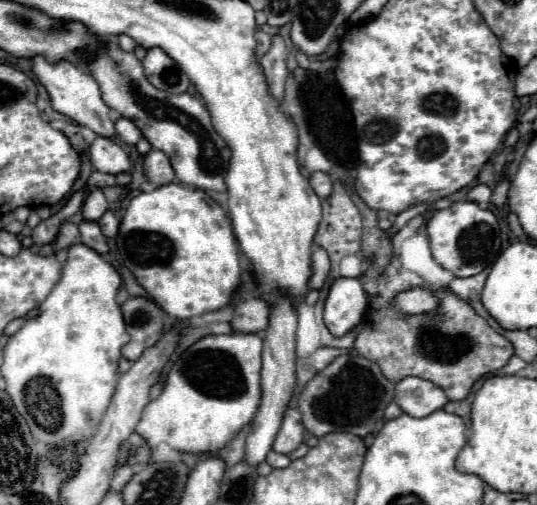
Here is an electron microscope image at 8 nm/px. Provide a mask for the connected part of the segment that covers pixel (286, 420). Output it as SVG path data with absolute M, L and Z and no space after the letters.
M289 408L283 416L283 424L275 436L273 452L279 454L291 454L301 442L303 442L303 424L301 424L301 412L297 408Z

